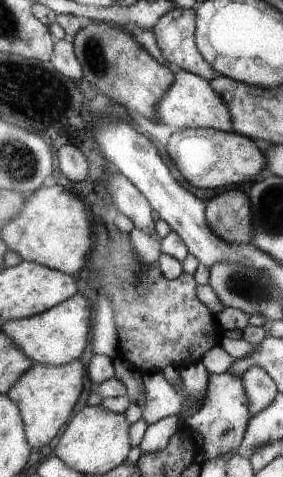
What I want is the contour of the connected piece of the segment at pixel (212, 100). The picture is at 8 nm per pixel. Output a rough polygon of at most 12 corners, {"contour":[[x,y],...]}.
{"contour":[[182,69],[158,102],[171,128],[234,130],[211,83]]}

